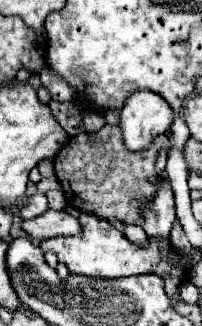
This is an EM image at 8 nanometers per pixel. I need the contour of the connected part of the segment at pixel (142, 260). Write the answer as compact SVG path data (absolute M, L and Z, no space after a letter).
M83 214L85 230L79 236L57 236L43 240L39 248L43 252L51 250L57 254L59 262L63 262L71 274L75 276L93 276L93 278L121 278L121 276L133 276L133 274L157 274L165 280L165 290L171 298L179 298L179 286L185 278L185 272L181 268L173 268L169 260L161 258L157 250L157 242L147 242L145 246L131 244L113 224L93 218L93 214Z

